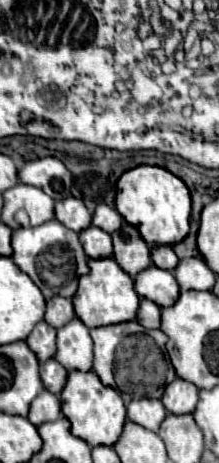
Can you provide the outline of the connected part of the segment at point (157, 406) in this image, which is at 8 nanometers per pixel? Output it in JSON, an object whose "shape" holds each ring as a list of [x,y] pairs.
{"shape":[[[155,398],[131,400],[127,406],[127,418],[151,432],[159,430],[159,424],[163,422],[165,416],[167,416],[165,406],[161,404],[161,400],[155,400]]]}

